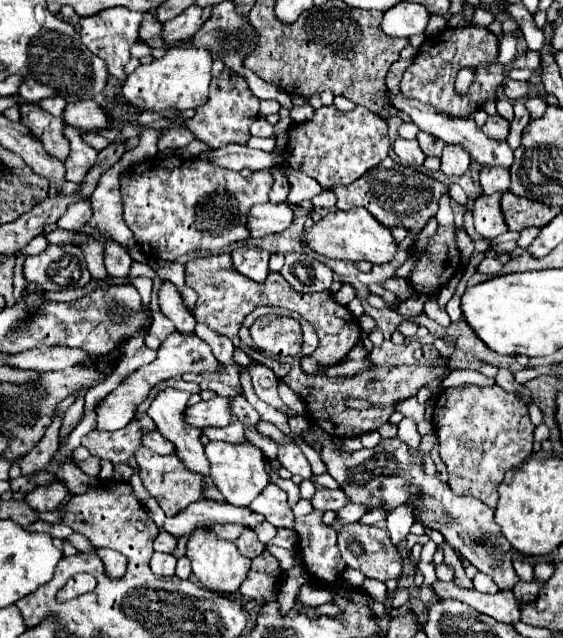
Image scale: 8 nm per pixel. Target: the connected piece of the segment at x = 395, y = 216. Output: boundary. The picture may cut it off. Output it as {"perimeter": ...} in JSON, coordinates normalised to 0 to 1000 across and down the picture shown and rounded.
{"perimeter":[[[687,246],[670,259],[670,284],[631,284],[627,290],[599,293],[591,299],[599,306],[599,328],[648,324],[663,340],[673,343],[673,350],[684,350],[684,356],[719,356],[734,365],[734,378],[741,378],[741,365],[758,353],[766,340],[776,337],[780,312],[783,306],[798,303],[798,290],[762,277],[737,262],[705,259],[694,246]]]}

